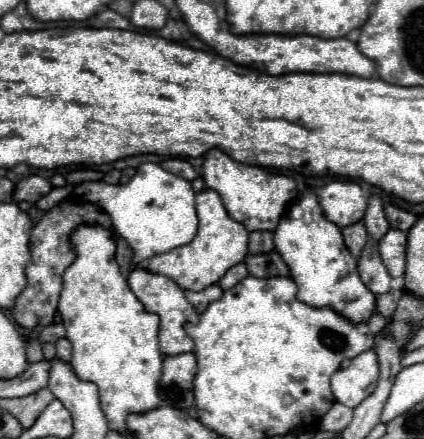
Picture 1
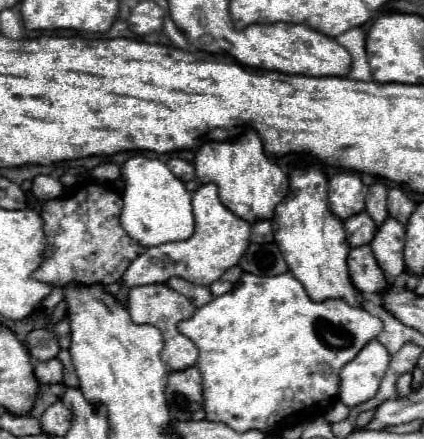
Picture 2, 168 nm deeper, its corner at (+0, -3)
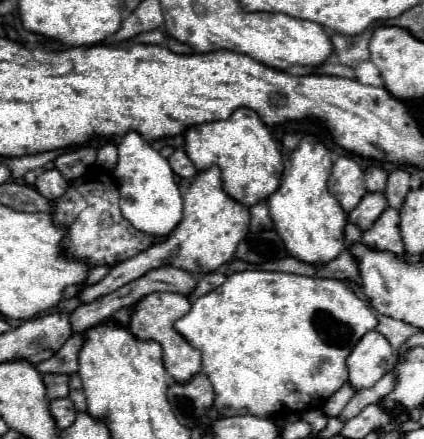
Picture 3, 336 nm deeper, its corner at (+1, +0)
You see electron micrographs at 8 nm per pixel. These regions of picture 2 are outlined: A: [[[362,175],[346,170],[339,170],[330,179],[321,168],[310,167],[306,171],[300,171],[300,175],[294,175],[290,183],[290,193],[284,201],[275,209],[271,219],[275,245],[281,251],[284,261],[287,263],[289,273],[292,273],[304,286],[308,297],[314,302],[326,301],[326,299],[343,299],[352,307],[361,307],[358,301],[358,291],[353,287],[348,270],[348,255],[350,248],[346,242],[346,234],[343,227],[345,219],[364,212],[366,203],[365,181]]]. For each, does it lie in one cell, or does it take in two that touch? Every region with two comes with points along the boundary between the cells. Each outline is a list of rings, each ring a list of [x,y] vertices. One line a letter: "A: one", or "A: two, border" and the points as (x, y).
A: two, border (329, 179), (327, 181), (328, 207), (335, 216), (338, 216), (343, 221)

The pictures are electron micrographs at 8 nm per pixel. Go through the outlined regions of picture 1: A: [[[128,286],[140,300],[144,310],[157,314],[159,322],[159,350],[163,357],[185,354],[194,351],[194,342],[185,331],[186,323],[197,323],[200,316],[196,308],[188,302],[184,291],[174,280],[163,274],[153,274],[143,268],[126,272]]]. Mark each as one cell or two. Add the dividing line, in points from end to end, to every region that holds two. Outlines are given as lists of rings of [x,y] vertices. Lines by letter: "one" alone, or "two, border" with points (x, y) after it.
A: one

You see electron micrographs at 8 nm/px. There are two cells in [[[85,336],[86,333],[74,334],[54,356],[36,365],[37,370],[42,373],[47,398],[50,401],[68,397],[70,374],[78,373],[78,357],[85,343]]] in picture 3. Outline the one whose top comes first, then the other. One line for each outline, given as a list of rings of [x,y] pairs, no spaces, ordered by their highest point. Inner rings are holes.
[[[86,333],[74,334],[62,348],[48,360],[36,365],[40,373],[74,374],[79,369],[79,352],[85,343]]]
[[[42,373],[42,379],[46,386],[47,398],[56,400],[56,398],[68,397],[70,393],[70,375]]]

